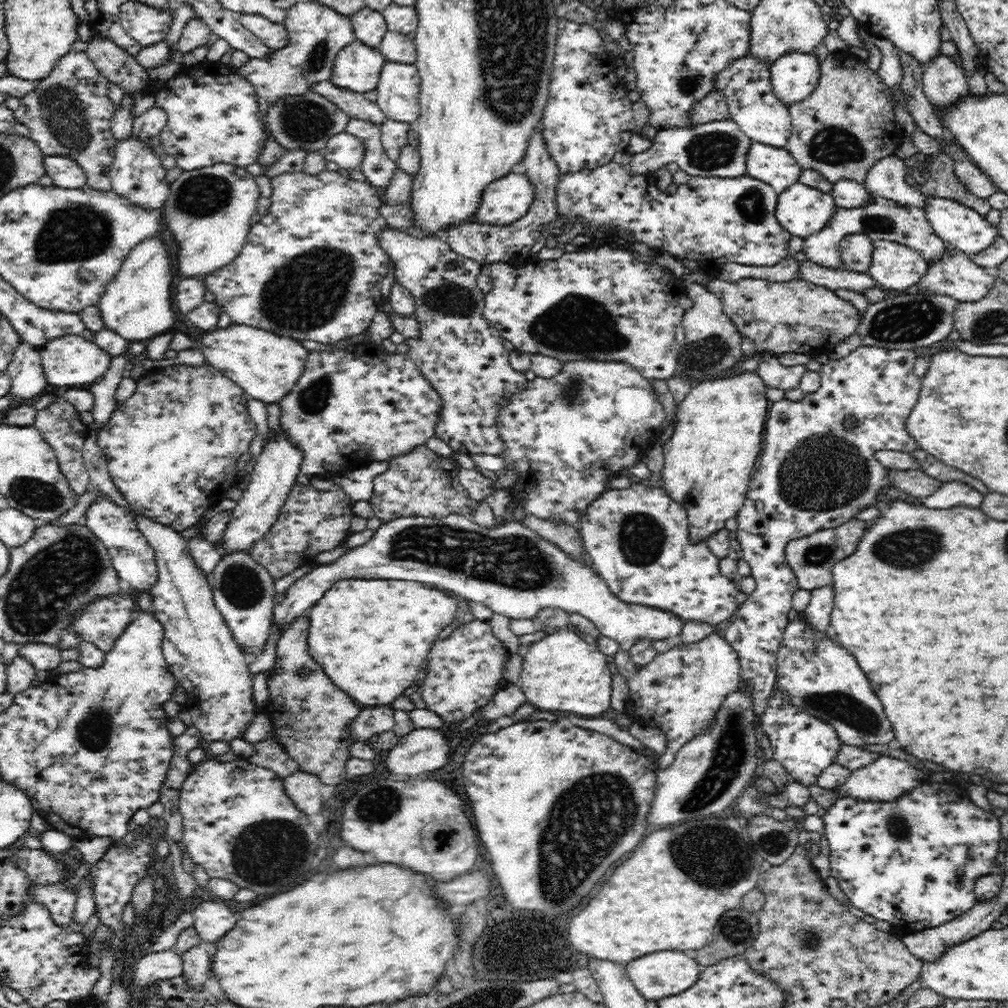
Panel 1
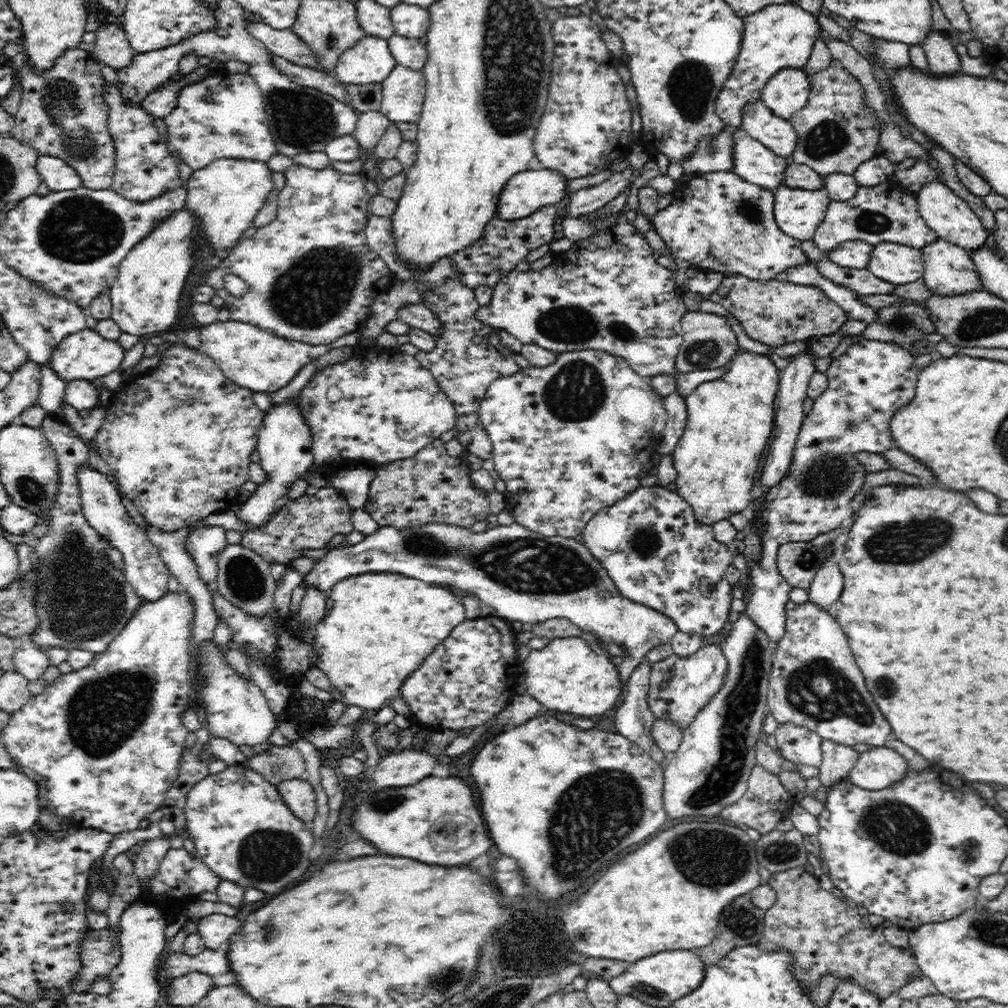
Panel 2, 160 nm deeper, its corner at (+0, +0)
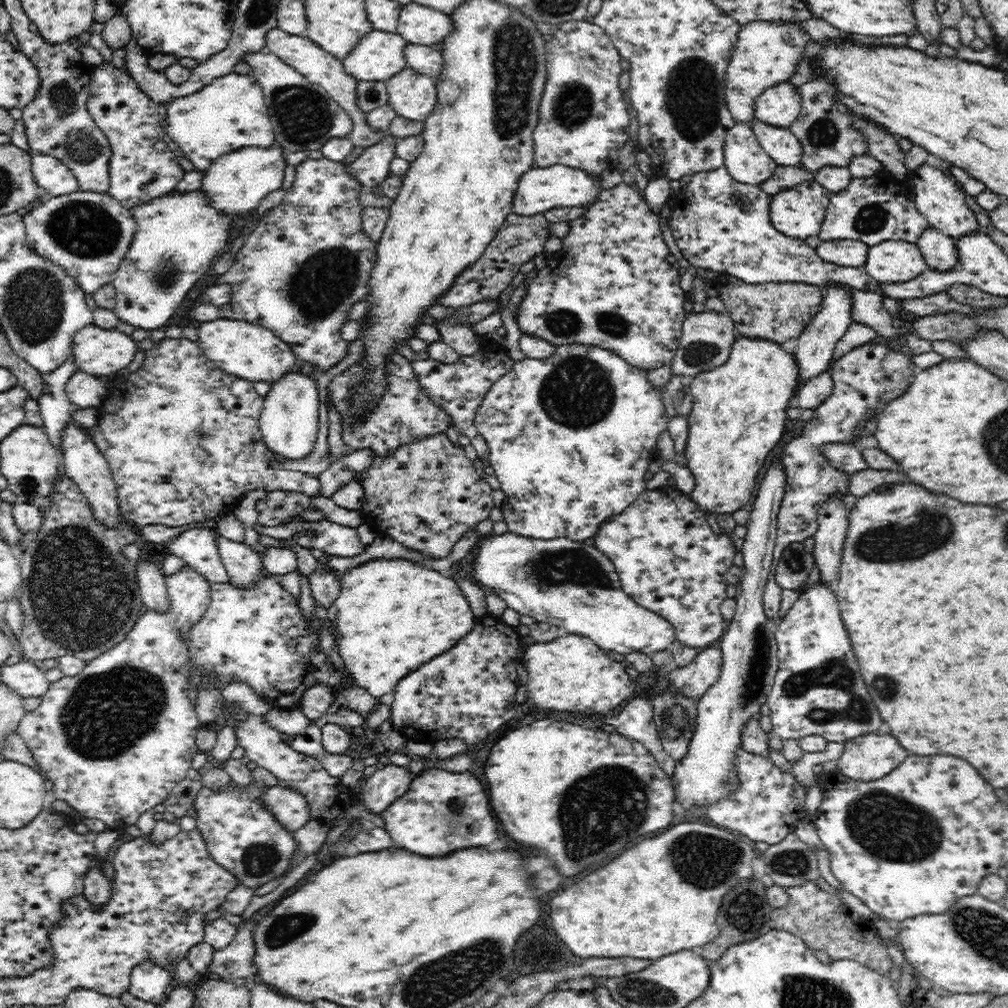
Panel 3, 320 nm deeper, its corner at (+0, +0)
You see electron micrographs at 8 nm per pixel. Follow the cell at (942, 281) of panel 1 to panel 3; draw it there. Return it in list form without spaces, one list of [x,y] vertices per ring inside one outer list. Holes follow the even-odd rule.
[[[930,225],[916,240],[916,245],[928,263],[928,268],[938,271],[953,269],[958,264],[957,239],[949,237]]]

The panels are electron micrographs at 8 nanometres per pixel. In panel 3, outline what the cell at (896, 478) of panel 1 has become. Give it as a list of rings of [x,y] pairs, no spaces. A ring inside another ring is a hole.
[[[866,469],[850,474],[848,482],[849,493],[852,496],[861,497],[883,486],[892,484],[907,484],[908,478],[902,472],[892,472],[886,470]]]

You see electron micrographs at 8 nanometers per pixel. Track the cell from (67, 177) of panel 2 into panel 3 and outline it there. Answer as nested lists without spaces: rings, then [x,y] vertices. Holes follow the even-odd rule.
[[[34,152],[31,166],[40,190],[52,197],[79,190],[77,178],[61,160]]]

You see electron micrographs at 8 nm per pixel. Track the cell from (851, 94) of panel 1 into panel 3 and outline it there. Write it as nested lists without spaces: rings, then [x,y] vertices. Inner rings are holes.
[[[824,76],[816,77],[798,87],[802,110],[789,129],[802,145],[800,166],[808,171],[816,172],[825,166],[848,167],[854,157],[867,154],[865,135],[852,125],[855,116],[850,112],[850,108],[837,98],[837,86],[837,82]]]

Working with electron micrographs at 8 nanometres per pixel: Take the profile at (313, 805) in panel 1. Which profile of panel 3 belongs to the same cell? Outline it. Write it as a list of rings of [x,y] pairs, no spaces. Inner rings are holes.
[[[280,784],[266,787],[261,802],[269,807],[273,817],[286,830],[298,830],[311,819],[309,802],[304,795],[290,787],[282,787]]]

